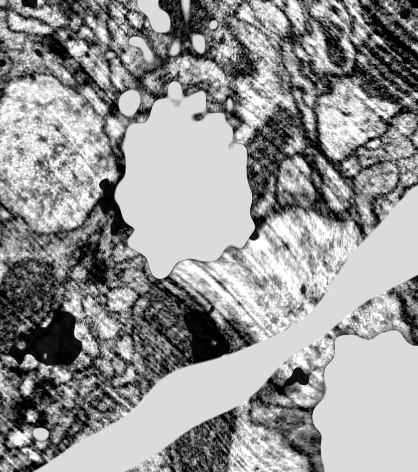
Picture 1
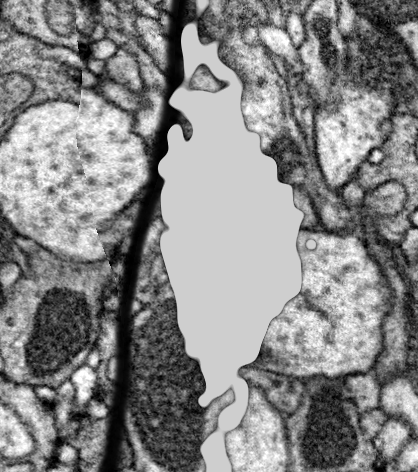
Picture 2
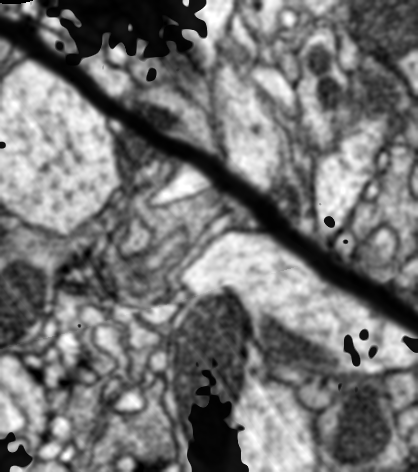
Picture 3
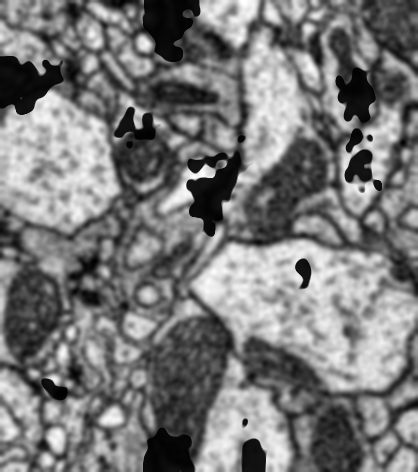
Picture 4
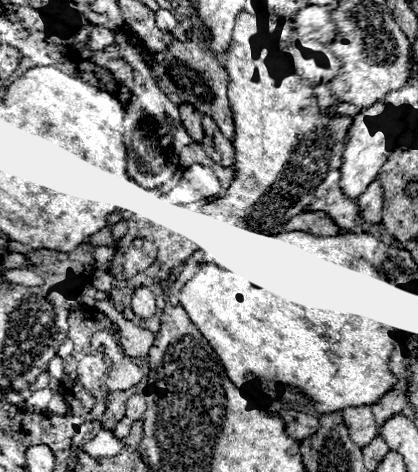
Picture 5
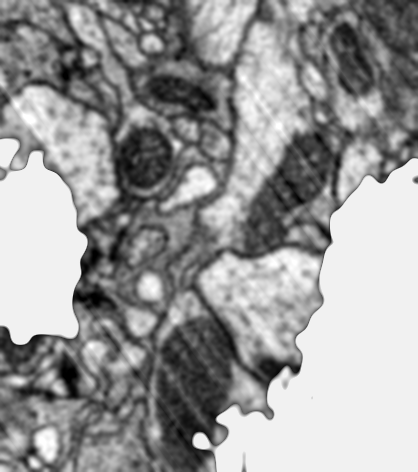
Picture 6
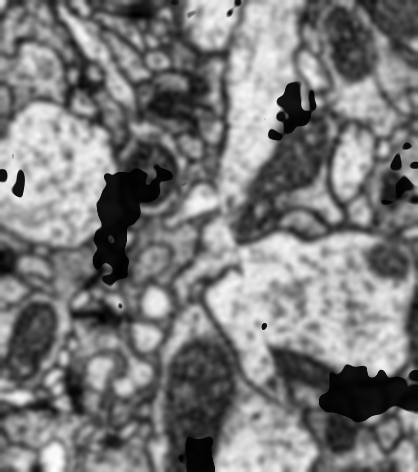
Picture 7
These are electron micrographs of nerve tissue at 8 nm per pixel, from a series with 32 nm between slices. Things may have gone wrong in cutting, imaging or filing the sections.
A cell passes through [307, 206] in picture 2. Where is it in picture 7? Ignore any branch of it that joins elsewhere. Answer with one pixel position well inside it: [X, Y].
[304, 222]

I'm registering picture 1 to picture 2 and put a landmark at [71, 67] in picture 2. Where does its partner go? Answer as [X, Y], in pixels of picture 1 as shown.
[44, 38]

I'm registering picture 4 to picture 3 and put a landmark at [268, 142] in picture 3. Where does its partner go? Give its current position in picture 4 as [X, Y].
[291, 104]

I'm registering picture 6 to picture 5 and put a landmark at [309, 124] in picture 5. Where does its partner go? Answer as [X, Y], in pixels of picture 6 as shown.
[306, 131]

